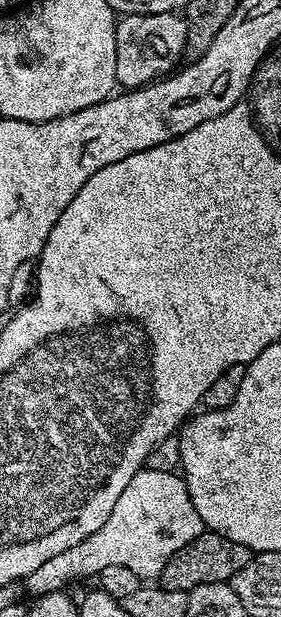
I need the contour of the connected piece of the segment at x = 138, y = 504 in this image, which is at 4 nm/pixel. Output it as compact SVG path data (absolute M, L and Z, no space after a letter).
M141 469L120 494L103 526L78 545L47 558L38 569L25 576L24 593L28 597L43 596L63 584L96 577L106 566L127 566L142 580L158 579L171 554L177 553L204 530L184 477L174 472Z

